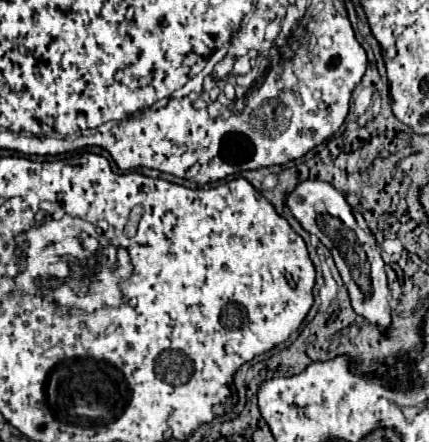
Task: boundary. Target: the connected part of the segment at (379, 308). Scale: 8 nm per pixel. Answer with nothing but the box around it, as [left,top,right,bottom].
[287,181,391,331]

